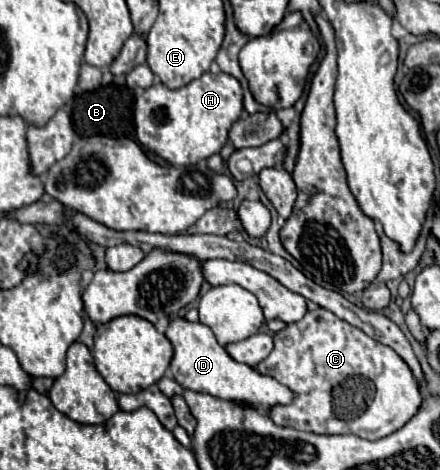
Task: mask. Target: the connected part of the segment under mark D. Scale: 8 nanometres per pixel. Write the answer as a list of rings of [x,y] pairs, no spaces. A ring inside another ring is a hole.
[[[172,318],[166,328],[166,338],[174,346],[174,356],[170,362],[170,370],[174,380],[188,390],[206,392],[218,396],[222,400],[234,400],[240,404],[248,404],[254,408],[266,410],[272,404],[288,404],[294,398],[284,384],[276,382],[270,376],[262,376],[246,364],[234,362],[228,352],[216,342],[212,330],[202,322],[188,322],[186,318]]]

